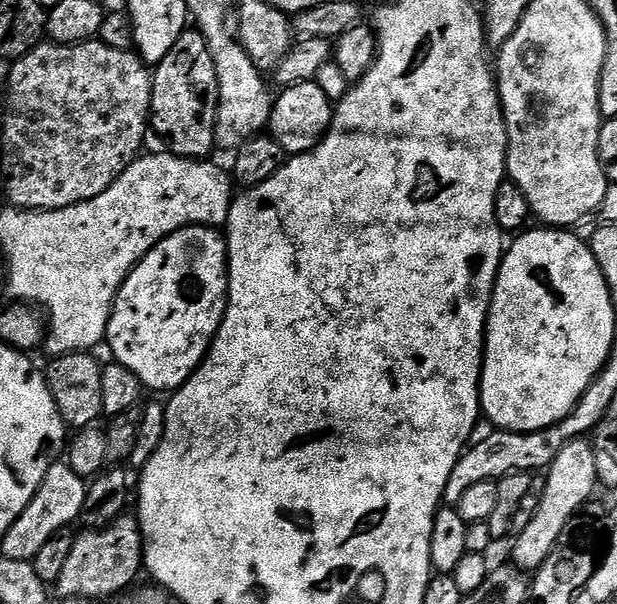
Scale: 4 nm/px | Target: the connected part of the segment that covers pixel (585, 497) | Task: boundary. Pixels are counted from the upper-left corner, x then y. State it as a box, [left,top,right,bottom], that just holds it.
[513,441,598,572]

